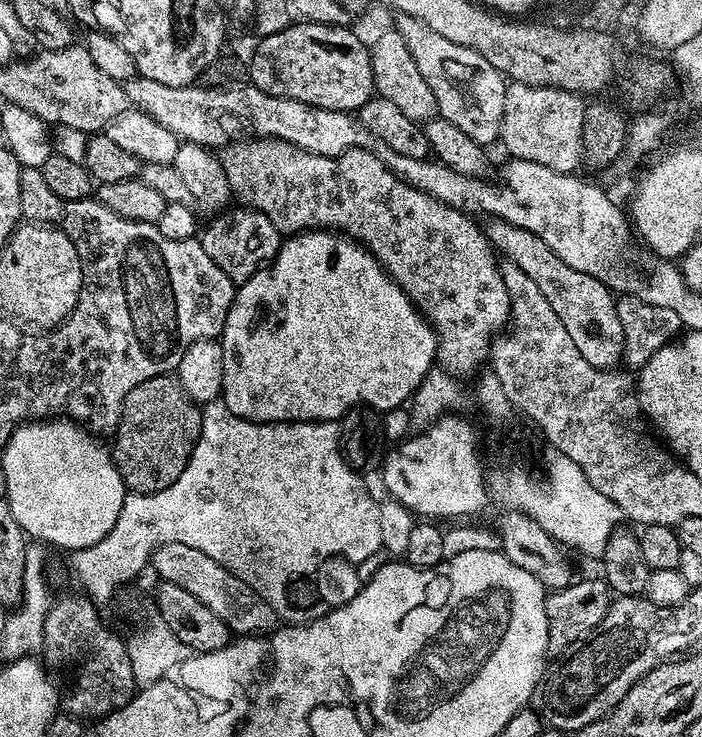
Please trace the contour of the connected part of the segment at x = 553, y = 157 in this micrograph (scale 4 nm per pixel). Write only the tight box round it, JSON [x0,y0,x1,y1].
[500,83,585,173]

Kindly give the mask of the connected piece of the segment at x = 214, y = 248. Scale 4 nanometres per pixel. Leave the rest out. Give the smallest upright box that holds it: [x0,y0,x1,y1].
[199,206,282,286]

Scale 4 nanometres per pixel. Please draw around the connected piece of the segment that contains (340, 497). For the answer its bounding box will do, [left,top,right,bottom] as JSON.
[172,399,383,614]

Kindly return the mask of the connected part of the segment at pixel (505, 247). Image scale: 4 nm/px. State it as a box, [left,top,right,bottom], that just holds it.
[486,218,624,369]

